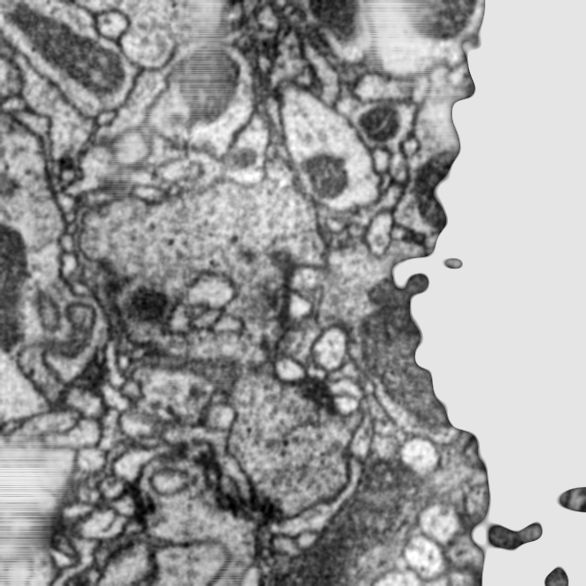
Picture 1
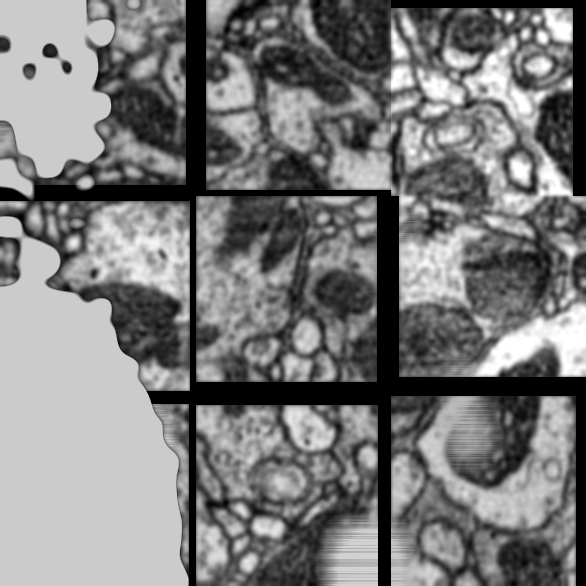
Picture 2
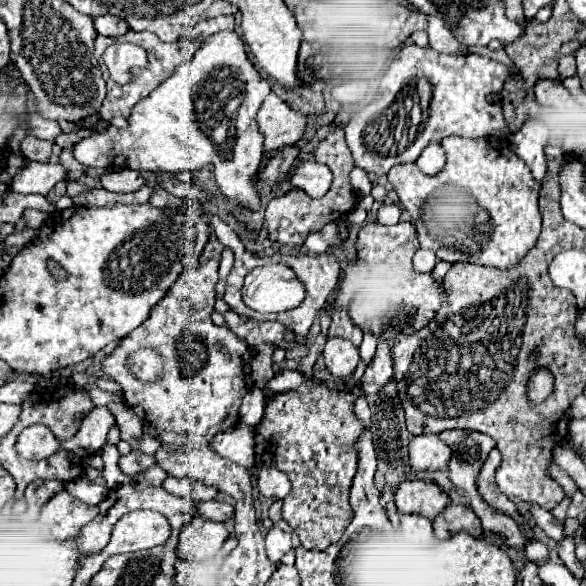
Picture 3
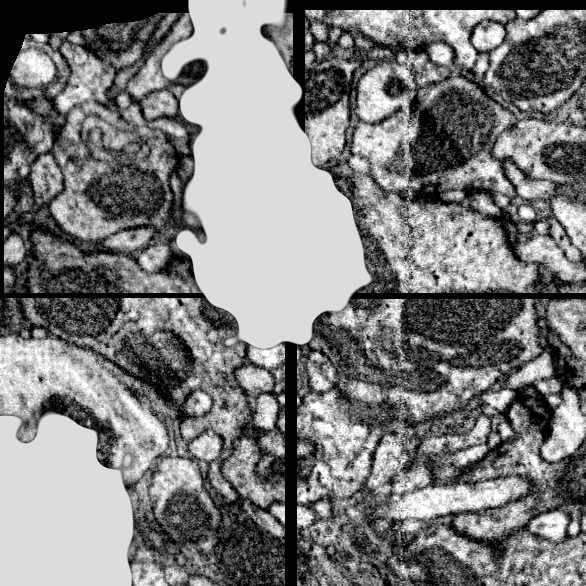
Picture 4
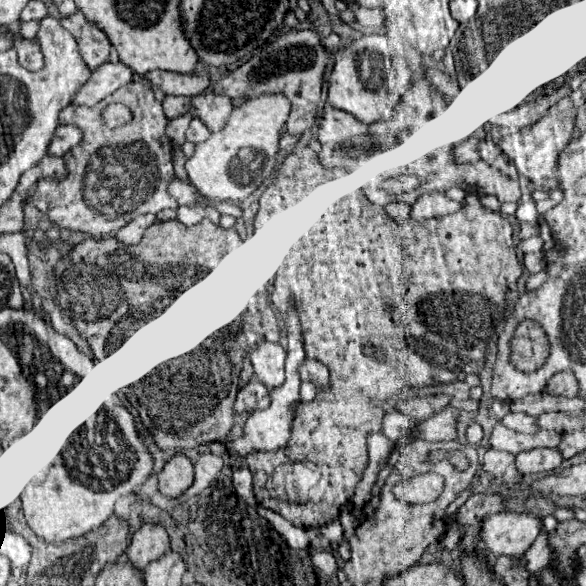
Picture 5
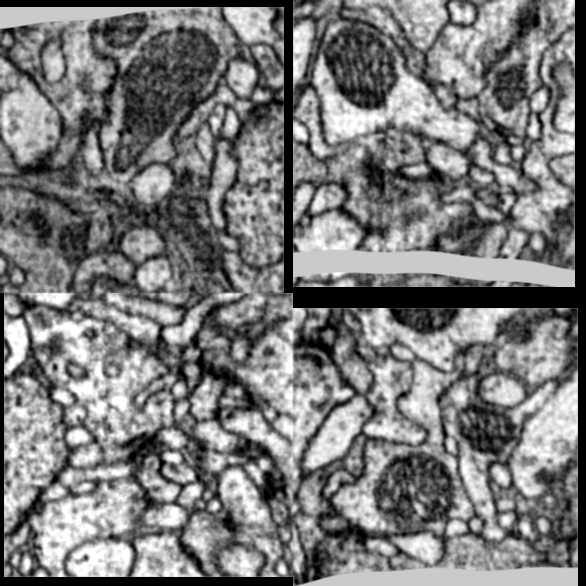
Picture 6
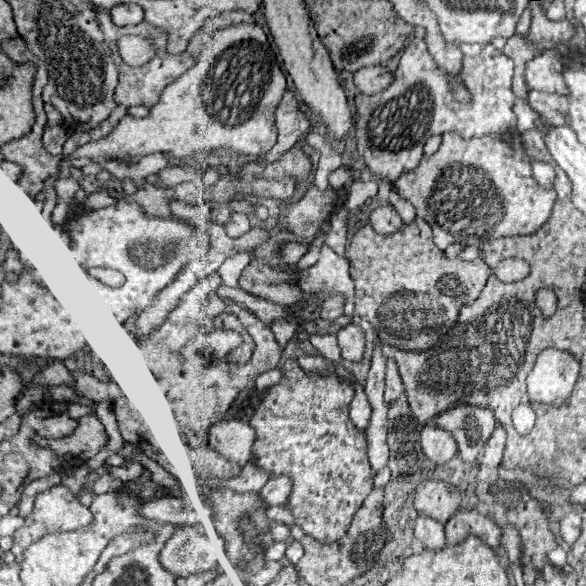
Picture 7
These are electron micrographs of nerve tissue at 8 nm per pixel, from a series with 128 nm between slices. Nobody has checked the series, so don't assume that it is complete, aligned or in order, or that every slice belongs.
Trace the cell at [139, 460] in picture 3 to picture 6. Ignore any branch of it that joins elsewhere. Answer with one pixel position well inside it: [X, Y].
[182, 474]

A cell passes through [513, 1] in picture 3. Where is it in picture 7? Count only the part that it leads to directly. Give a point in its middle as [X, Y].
[543, 34]

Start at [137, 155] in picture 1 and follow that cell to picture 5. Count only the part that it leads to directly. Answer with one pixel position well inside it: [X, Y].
[464, 153]

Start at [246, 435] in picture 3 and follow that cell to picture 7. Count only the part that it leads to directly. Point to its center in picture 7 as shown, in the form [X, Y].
[234, 438]

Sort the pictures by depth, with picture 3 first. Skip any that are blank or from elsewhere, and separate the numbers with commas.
3, 7, 6, 1, 5, 2, 4

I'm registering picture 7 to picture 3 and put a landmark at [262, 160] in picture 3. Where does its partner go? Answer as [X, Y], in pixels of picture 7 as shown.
[275, 152]

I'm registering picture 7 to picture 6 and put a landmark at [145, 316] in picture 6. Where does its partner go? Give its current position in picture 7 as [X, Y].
[166, 303]

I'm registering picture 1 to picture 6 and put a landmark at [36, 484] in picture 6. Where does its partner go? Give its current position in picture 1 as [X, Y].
[260, 478]

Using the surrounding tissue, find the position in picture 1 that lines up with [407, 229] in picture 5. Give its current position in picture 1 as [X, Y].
[181, 225]

